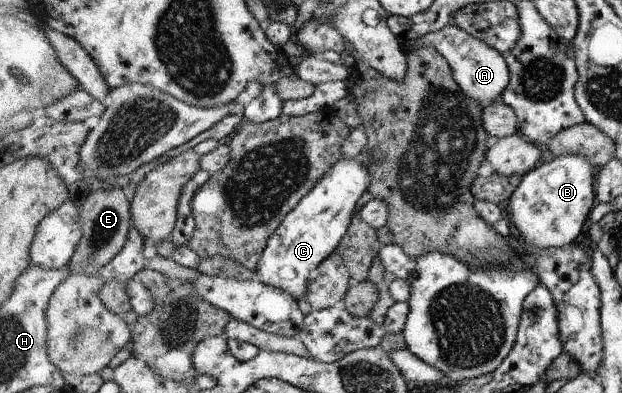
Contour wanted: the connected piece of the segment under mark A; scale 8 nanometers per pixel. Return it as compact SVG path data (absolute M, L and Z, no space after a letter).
M446 25L445 28L426 34L416 41L403 41L406 50L418 50L430 45L446 58L446 62L452 69L454 80L458 83L458 88L465 92L466 96L476 100L480 108L485 109L498 101L508 88L509 65L501 51L494 50L494 47L470 36L465 30L460 30L460 27Z

